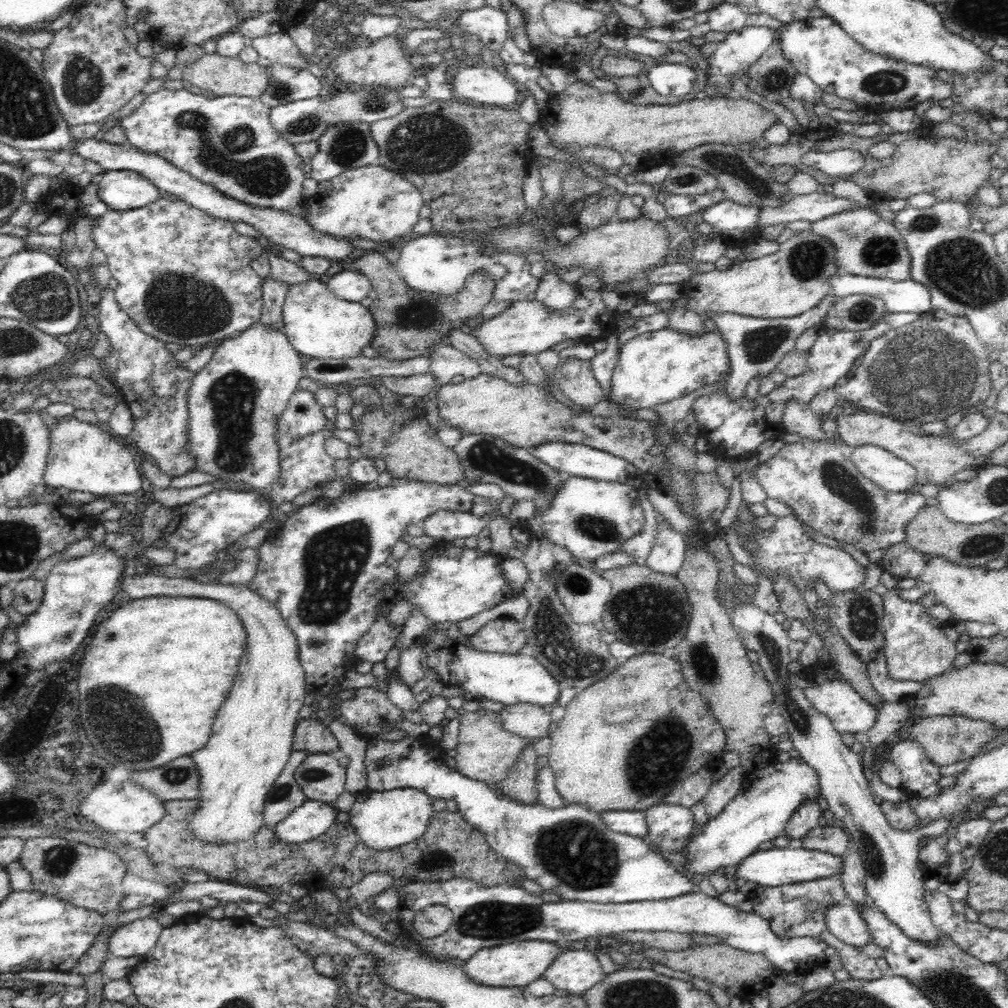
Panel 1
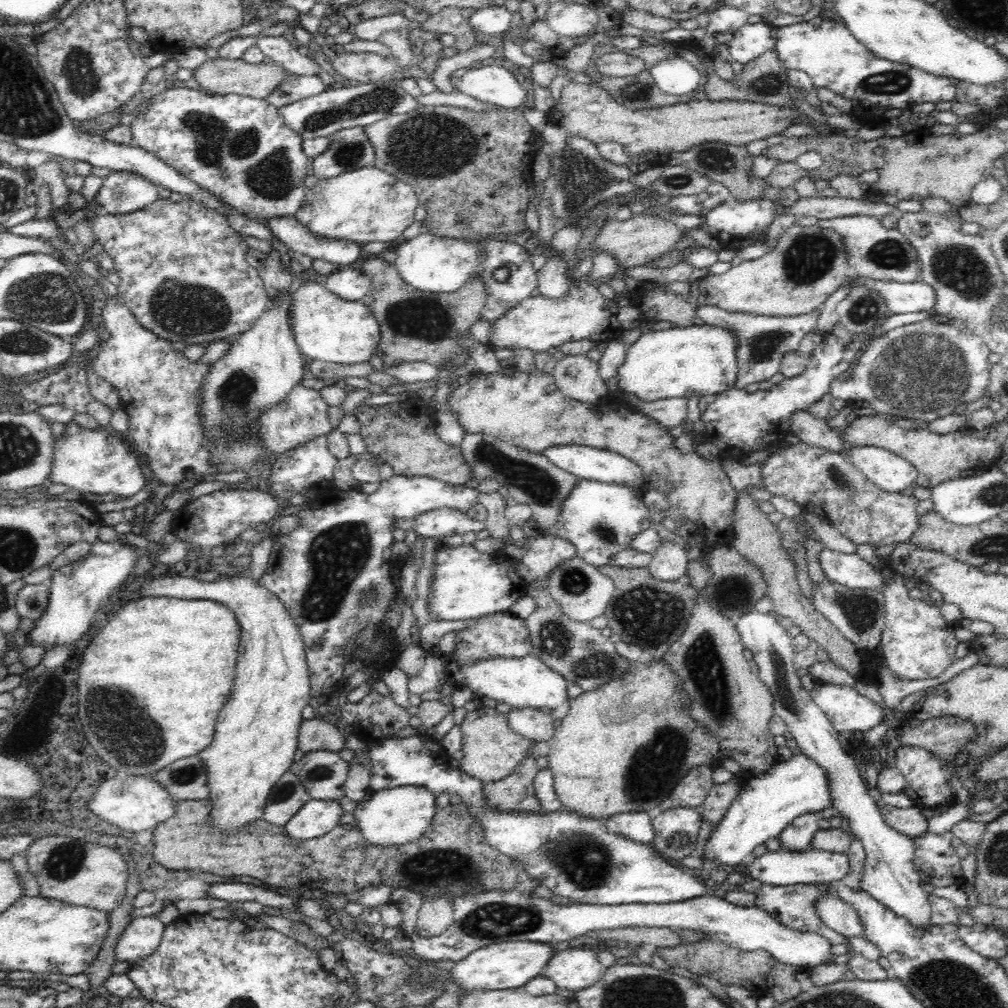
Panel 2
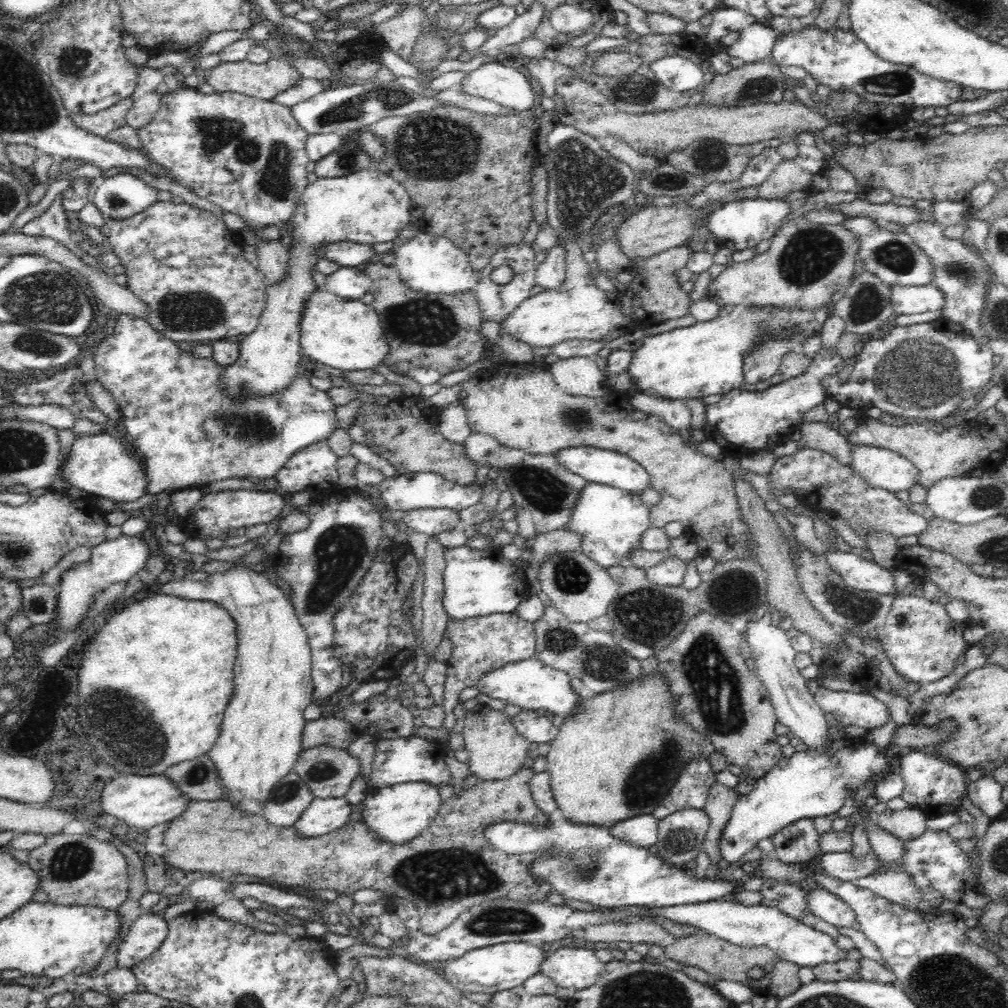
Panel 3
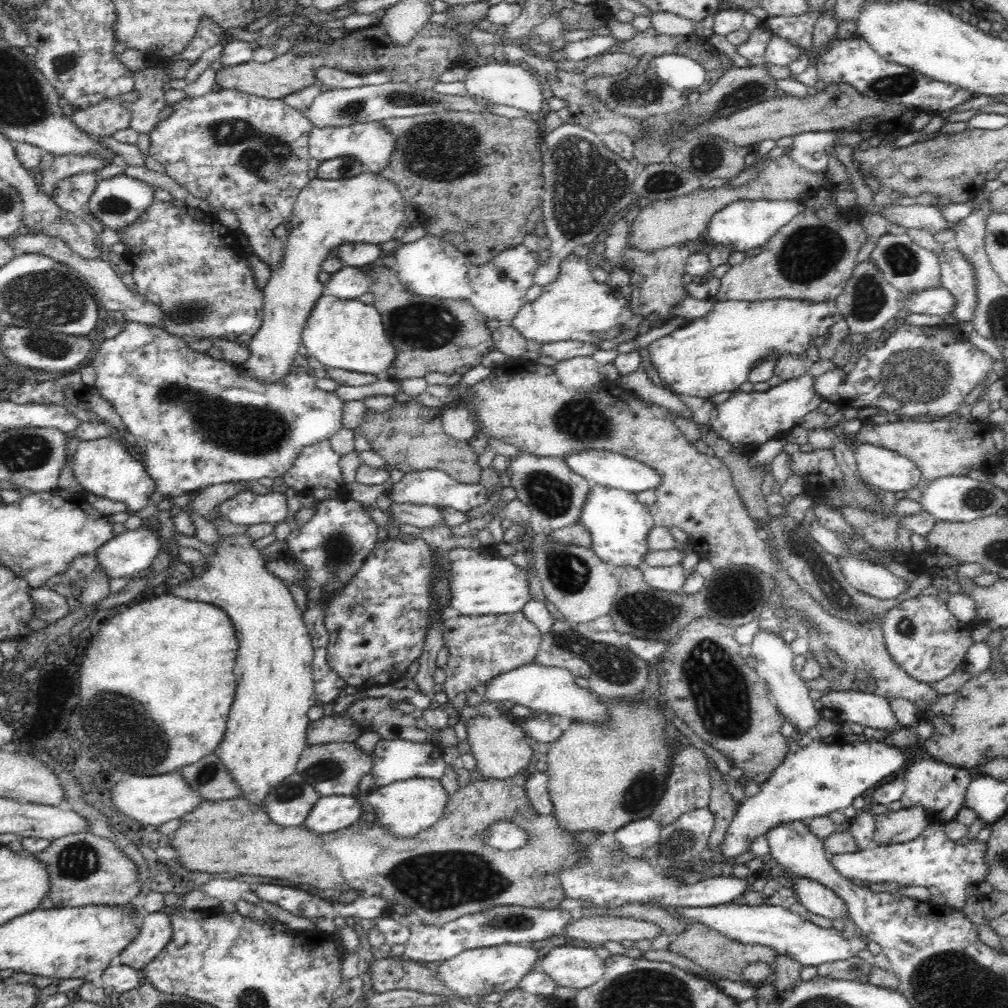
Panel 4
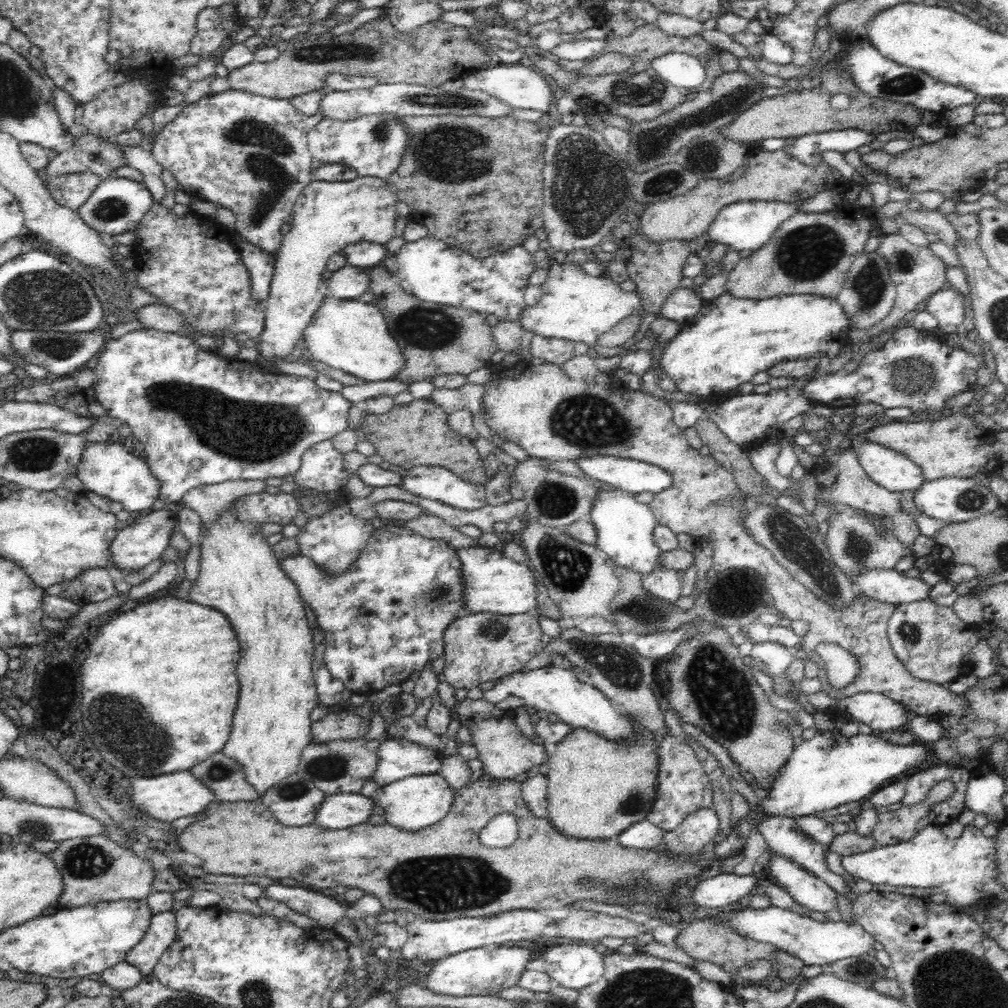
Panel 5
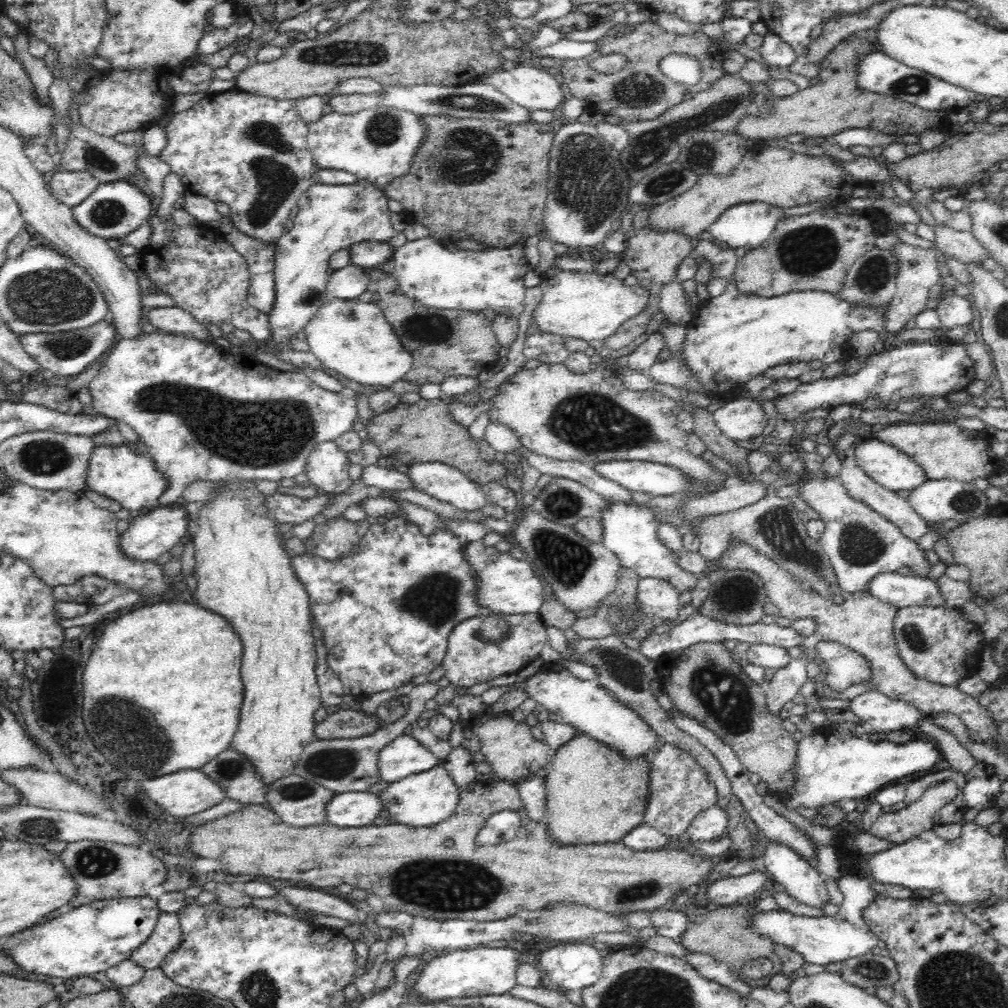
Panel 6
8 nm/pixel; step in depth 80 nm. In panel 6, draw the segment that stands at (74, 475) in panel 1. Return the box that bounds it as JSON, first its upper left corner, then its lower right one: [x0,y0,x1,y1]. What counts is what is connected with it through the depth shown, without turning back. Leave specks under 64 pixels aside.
[85,444,167,512]

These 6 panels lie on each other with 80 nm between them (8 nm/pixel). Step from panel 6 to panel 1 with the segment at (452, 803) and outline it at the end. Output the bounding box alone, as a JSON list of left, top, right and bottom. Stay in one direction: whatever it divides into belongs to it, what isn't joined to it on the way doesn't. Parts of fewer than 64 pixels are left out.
[348,788,433,850]

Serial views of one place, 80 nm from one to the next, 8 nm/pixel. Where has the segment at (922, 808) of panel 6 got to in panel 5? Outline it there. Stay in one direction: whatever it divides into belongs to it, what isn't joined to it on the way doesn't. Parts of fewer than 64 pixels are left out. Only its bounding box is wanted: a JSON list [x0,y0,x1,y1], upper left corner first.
[871,781,953,846]

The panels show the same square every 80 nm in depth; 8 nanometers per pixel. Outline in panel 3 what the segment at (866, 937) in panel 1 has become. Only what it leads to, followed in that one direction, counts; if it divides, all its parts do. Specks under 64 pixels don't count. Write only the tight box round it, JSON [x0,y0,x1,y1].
[808,888,859,928]

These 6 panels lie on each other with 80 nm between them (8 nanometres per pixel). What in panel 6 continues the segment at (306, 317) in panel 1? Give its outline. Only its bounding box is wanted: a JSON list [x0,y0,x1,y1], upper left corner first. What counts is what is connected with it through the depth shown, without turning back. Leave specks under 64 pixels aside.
[305,298,412,386]

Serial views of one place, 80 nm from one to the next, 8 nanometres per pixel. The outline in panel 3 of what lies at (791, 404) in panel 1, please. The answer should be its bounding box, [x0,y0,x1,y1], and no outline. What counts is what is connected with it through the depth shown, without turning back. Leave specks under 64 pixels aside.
[795,422,852,466]

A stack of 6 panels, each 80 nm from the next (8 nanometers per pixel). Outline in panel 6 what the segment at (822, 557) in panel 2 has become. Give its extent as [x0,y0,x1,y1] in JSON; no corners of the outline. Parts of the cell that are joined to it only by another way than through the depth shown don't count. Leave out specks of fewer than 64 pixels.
[867,572,946,609]

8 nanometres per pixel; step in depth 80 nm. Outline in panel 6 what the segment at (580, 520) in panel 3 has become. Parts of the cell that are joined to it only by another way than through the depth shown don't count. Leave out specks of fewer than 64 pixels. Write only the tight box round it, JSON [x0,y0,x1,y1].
[599,502,698,593]

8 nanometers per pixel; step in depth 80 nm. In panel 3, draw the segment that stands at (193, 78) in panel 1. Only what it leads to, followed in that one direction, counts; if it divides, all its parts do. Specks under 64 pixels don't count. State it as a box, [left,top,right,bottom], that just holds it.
[205,58,302,100]

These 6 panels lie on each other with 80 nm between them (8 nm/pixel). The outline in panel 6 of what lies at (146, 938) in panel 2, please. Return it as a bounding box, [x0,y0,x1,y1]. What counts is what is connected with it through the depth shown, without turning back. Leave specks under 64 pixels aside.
[131,913,182,970]

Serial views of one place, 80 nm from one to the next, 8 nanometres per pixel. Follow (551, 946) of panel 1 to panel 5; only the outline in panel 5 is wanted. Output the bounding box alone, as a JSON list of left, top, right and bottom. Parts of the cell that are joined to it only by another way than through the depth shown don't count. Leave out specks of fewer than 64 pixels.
[425,946,532,996]

